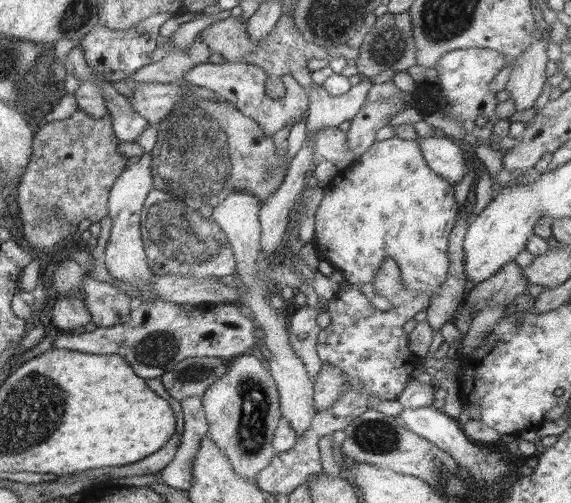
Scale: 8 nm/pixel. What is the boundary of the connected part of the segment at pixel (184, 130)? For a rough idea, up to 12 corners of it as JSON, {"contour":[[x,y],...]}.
{"contour":[[185,92],[150,152],[156,189],[198,210],[263,203],[289,162],[221,97]]}

